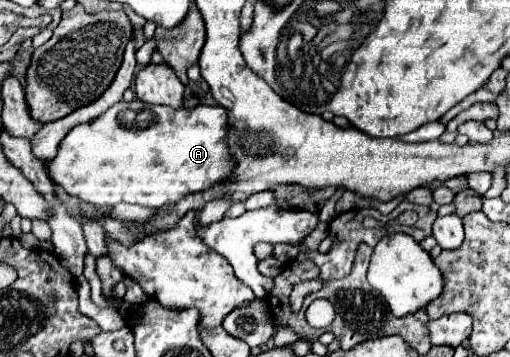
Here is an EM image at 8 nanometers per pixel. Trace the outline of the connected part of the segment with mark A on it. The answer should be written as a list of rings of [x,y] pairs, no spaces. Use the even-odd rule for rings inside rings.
[[[136,99],[130,103],[120,101],[94,121],[76,125],[60,143],[56,159],[50,161],[48,175],[68,193],[78,195],[82,201],[102,209],[114,207],[120,201],[142,207],[164,207],[222,183],[234,171],[234,167],[236,161],[228,149],[228,111],[224,107],[196,105],[192,109],[172,109],[168,105],[148,105]],[[140,111],[150,111],[152,115],[152,123],[144,129],[140,129],[136,123],[136,115]]]

